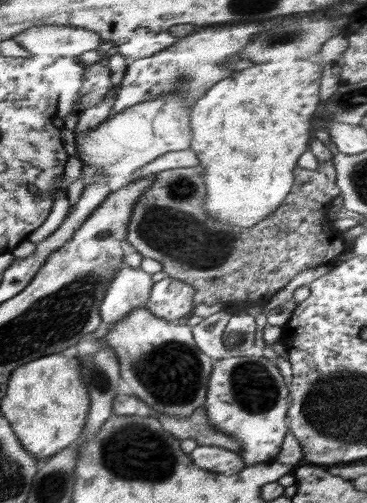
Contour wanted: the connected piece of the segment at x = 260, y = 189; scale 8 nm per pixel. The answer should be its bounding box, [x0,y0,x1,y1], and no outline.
[190,58,323,228]

